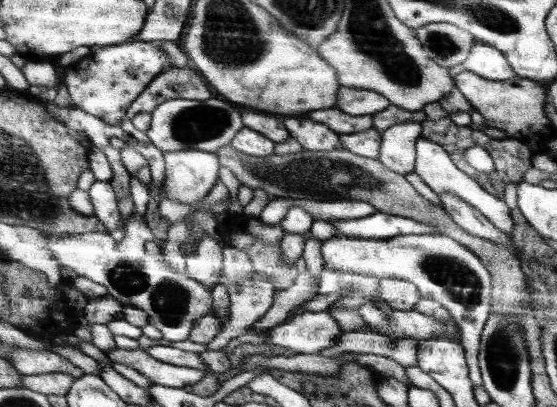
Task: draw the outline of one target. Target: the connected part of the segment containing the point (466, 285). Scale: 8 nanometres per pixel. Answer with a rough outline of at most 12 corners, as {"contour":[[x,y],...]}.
{"contour":[[444,233],[322,241],[324,268],[415,284],[460,328],[482,386],[493,280]]}

